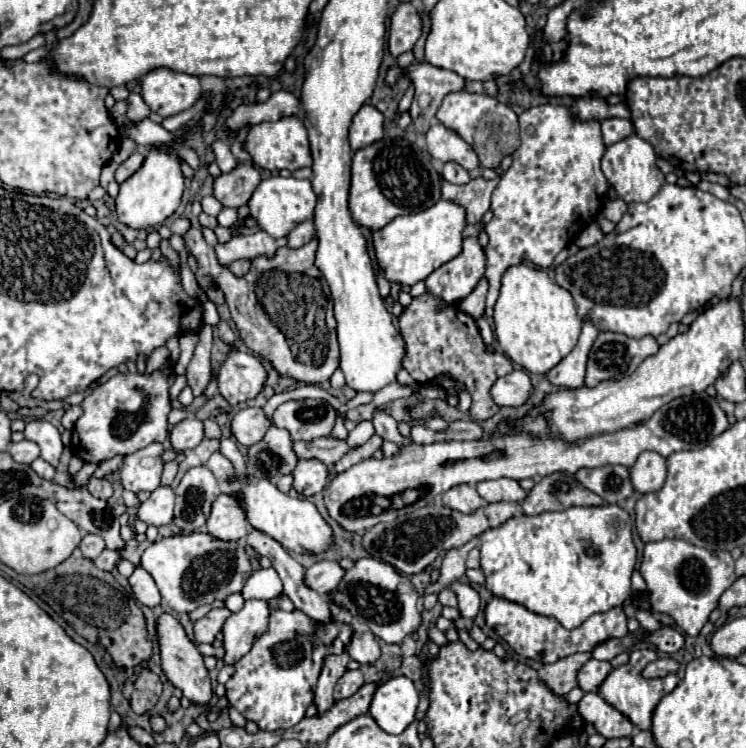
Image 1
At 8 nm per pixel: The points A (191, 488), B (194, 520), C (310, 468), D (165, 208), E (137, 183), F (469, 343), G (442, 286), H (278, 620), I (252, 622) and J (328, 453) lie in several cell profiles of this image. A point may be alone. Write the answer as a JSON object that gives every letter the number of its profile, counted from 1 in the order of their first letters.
{"A":1,"B":1,"C":2,"D":3,"E":3,"F":4,"G":5,"H":6,"I":7,"J":8}

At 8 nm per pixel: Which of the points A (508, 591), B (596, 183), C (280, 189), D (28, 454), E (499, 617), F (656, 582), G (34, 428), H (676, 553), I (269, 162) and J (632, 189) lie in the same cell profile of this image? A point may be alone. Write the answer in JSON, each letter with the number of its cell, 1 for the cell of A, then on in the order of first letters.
{"A":1,"B":2,"C":3,"D":4,"E":5,"F":6,"G":7,"H":6,"I":8,"J":9}

